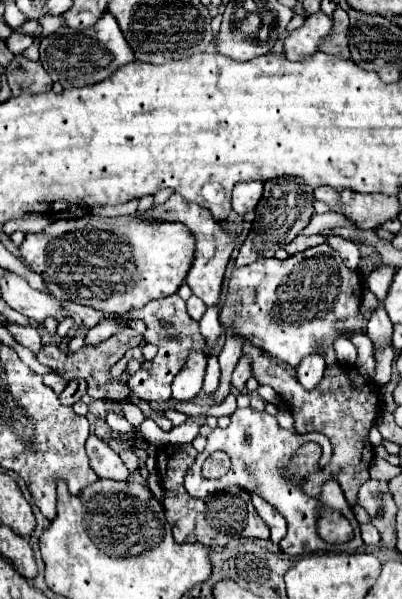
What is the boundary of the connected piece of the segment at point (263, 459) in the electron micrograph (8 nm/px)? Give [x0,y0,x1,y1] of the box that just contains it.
[184,408,364,554]

